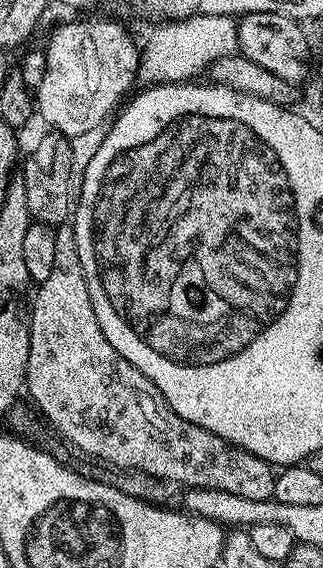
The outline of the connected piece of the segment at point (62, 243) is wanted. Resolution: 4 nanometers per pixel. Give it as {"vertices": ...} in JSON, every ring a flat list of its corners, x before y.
{"vertices":[[65,222,54,234,54,267,46,282,36,289,32,300,32,316,28,320,30,334,30,358,26,366,26,396,36,403,44,420,64,440,69,440,84,456,101,460,109,469,125,468,128,472,145,472,157,476,168,484,186,488,226,490,242,498,270,500,274,494,276,472,273,465,241,448,233,448,218,434,186,422,162,398,158,386,150,382,102,334,98,326,98,314,94,314,94,302,90,302,90,286,86,286,86,274,78,258,78,238,75,227]]}

